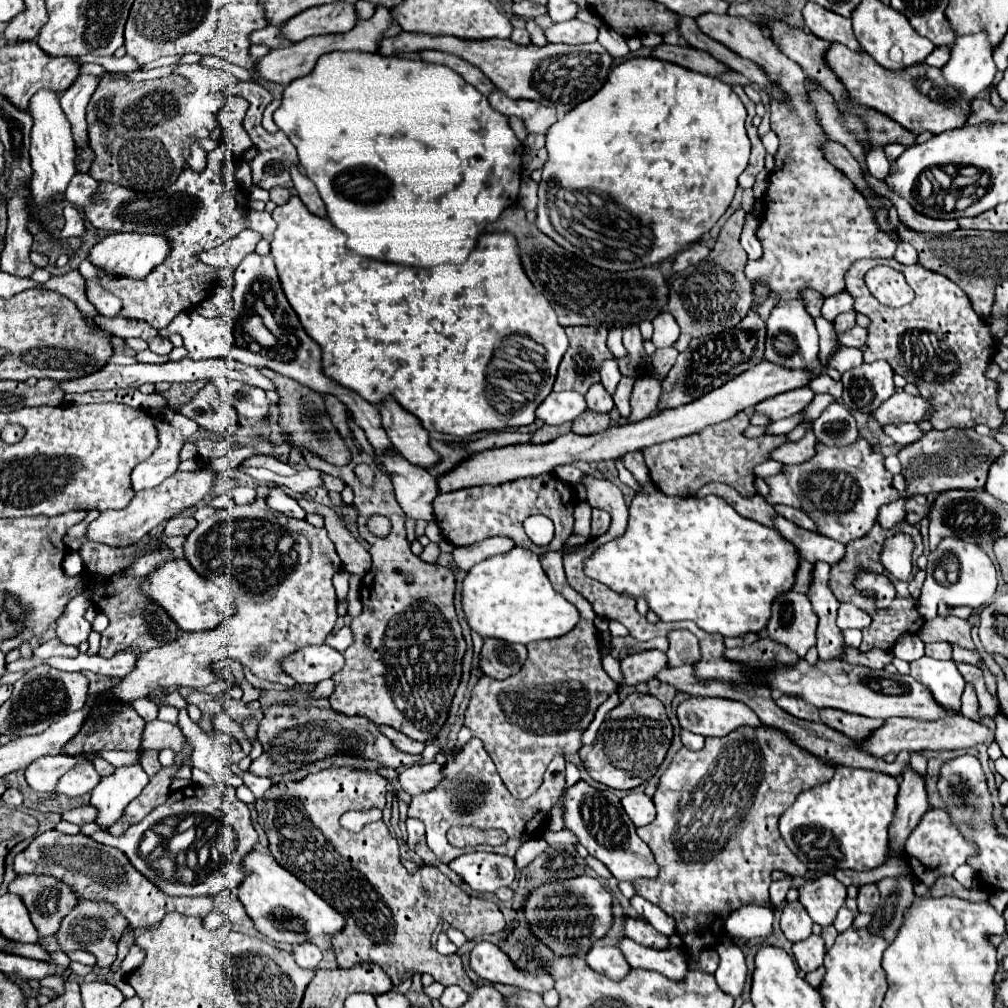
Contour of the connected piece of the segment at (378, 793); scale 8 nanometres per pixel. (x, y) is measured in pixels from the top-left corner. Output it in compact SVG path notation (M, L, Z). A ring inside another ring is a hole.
M329 767L315 775L305 777L303 781L291 781L287 783L289 801L285 799L257 799L257 813L259 813L259 825L265 829L269 837L269 851L277 859L281 867L285 867L289 873L293 873L297 879L301 879L307 887L311 887L321 899L325 899L339 915L345 919L345 927L337 931L337 935L331 937L331 949L337 957L339 967L353 967L353 963L359 961L371 961L377 963L391 981L403 983L413 973L429 973L435 977L435 981L441 981L443 985L459 985L465 993L473 993L477 985L469 979L469 975L463 971L463 964L459 955L441 955L431 949L429 937L433 929L437 927L439 919L447 921L451 927L465 933L467 939L477 939L481 935L491 935L495 931L501 931L505 927L505 919L501 909L487 899L471 897L463 893L457 885L453 885L439 869L433 869L431 865L421 867L415 875L407 873L399 859L399 845L397 839L389 833L387 825L383 821L365 825L359 833L345 831L339 825L339 817L345 811L369 811L373 807L383 809L385 807L385 791L387 781L377 773L357 773L351 767ZM311 829L315 833L321 833L333 849L321 849L307 841L307 833Z

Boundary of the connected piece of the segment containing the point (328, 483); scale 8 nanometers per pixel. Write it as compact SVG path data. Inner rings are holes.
M321 473L321 479L323 479L323 489L327 489L327 491L343 491L343 487L345 487L345 483L341 483L341 479L337 479L337 477L333 477L333 475L325 475L325 473Z

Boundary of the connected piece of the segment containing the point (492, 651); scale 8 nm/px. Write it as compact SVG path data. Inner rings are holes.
M485 639L479 665L485 675L493 679L507 679L521 671L523 663L527 661L527 647L513 645L499 639Z

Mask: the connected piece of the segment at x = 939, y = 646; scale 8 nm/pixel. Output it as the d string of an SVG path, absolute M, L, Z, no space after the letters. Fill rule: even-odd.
M927 643L925 655L933 659L951 659L951 645L949 643Z

